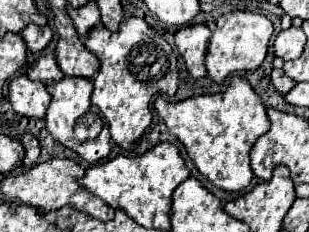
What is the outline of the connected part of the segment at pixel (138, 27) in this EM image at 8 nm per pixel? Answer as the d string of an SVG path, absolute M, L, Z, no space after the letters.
M126 18L120 24L120 32L110 32L98 26L88 32L84 40L86 48L102 62L98 76L94 78L92 104L100 108L108 120L112 140L124 150L132 150L140 136L152 122L150 102L156 94L174 96L178 88L178 60L170 44L158 36L142 18Z

